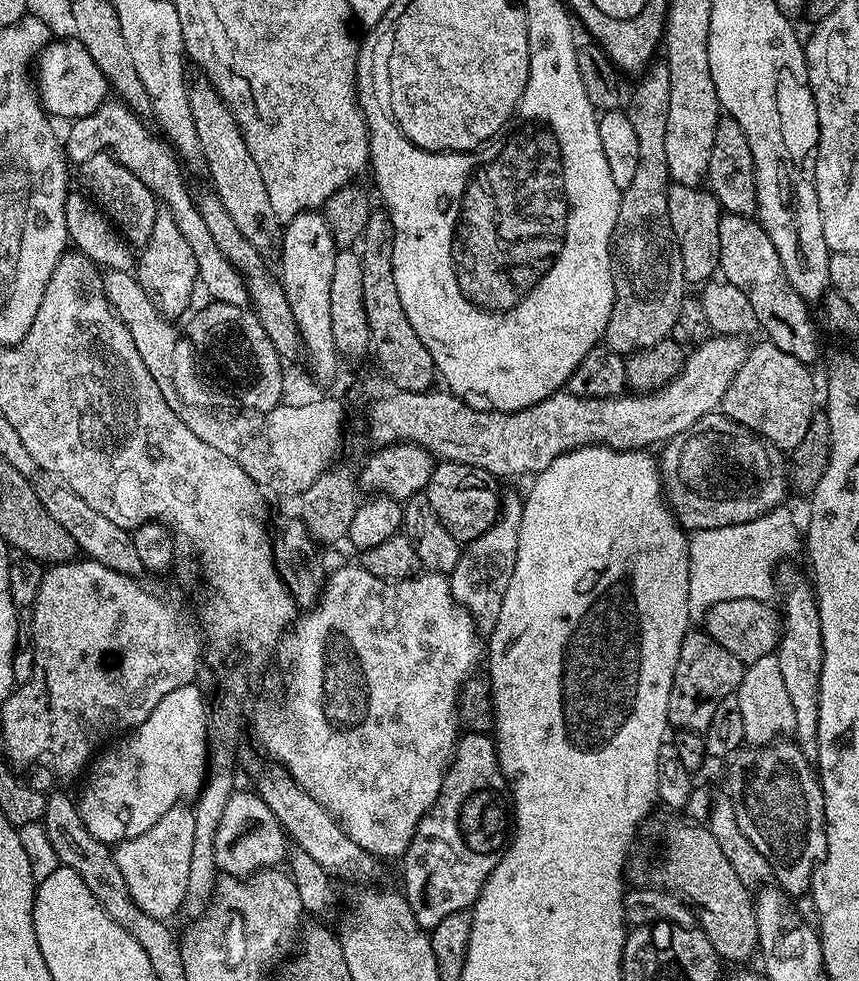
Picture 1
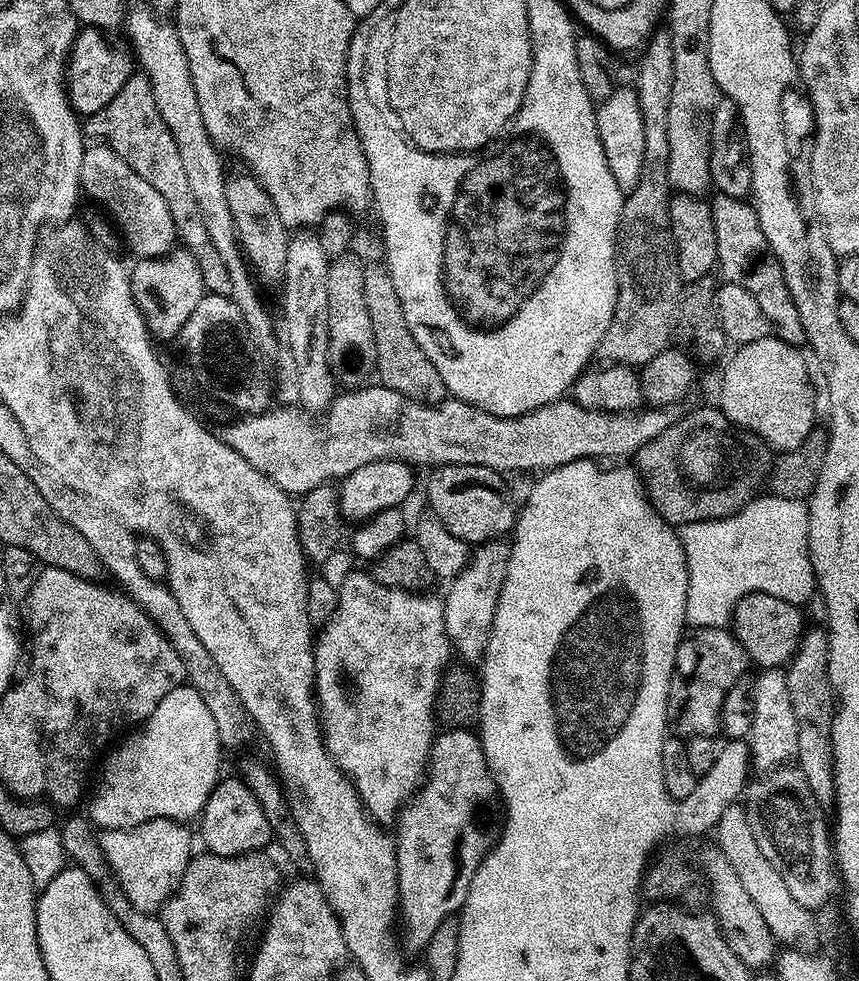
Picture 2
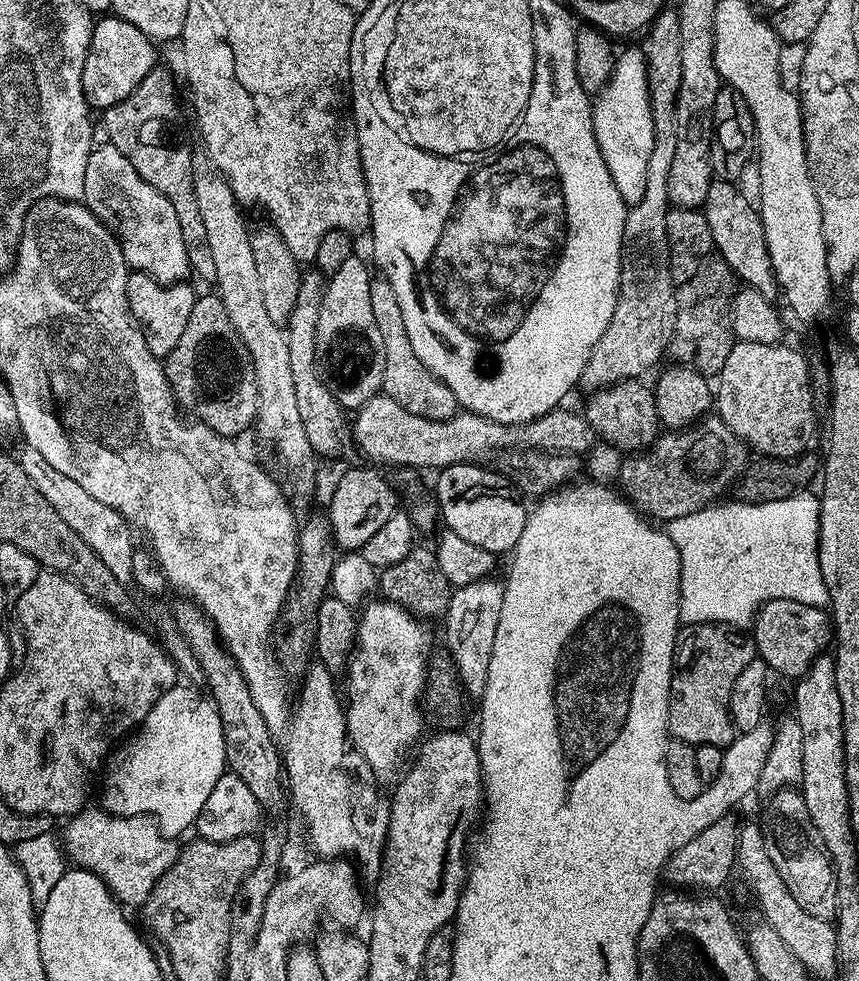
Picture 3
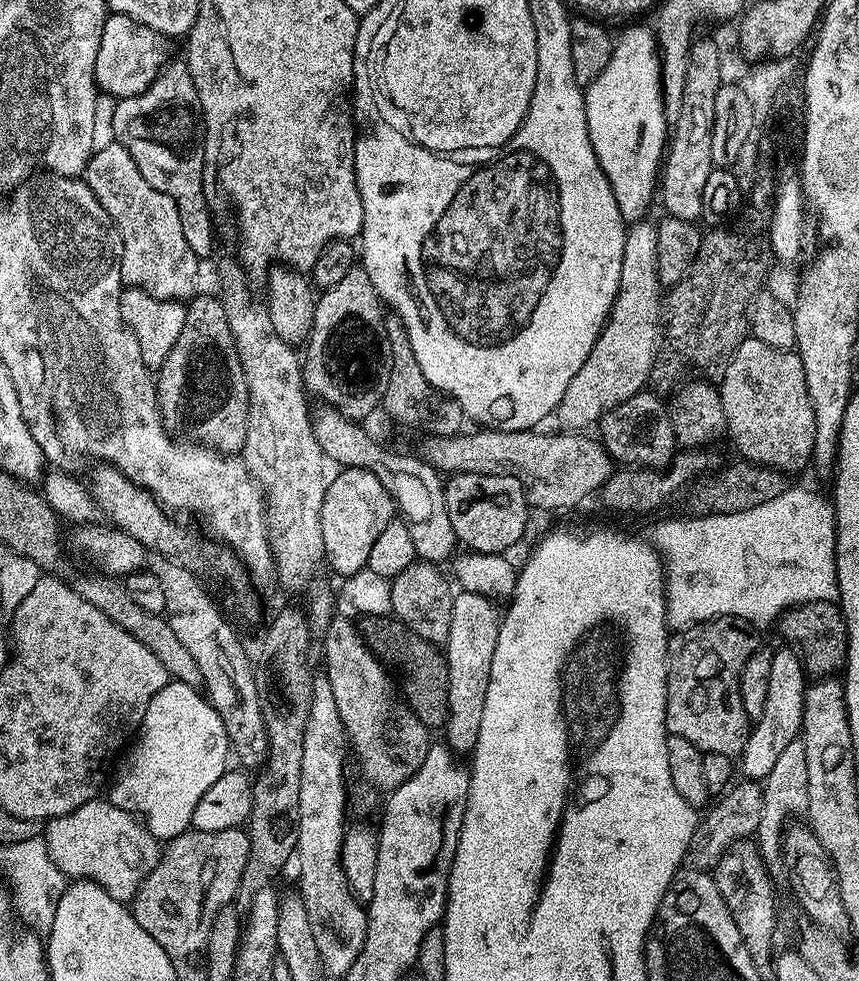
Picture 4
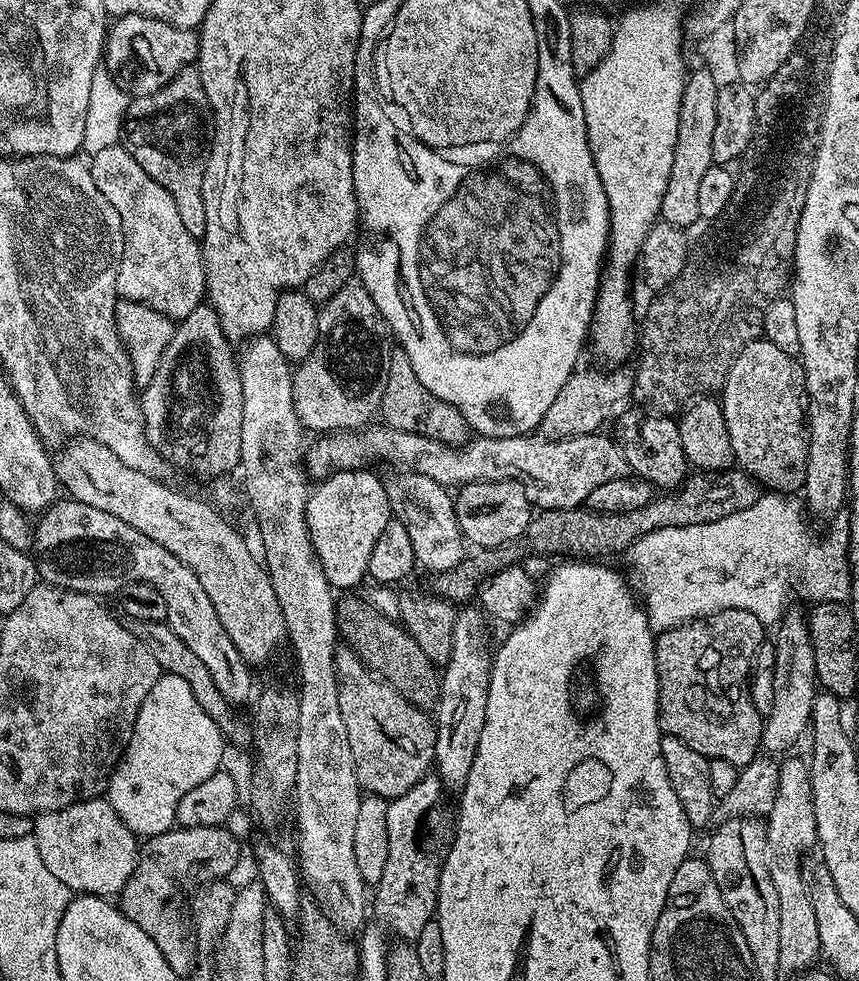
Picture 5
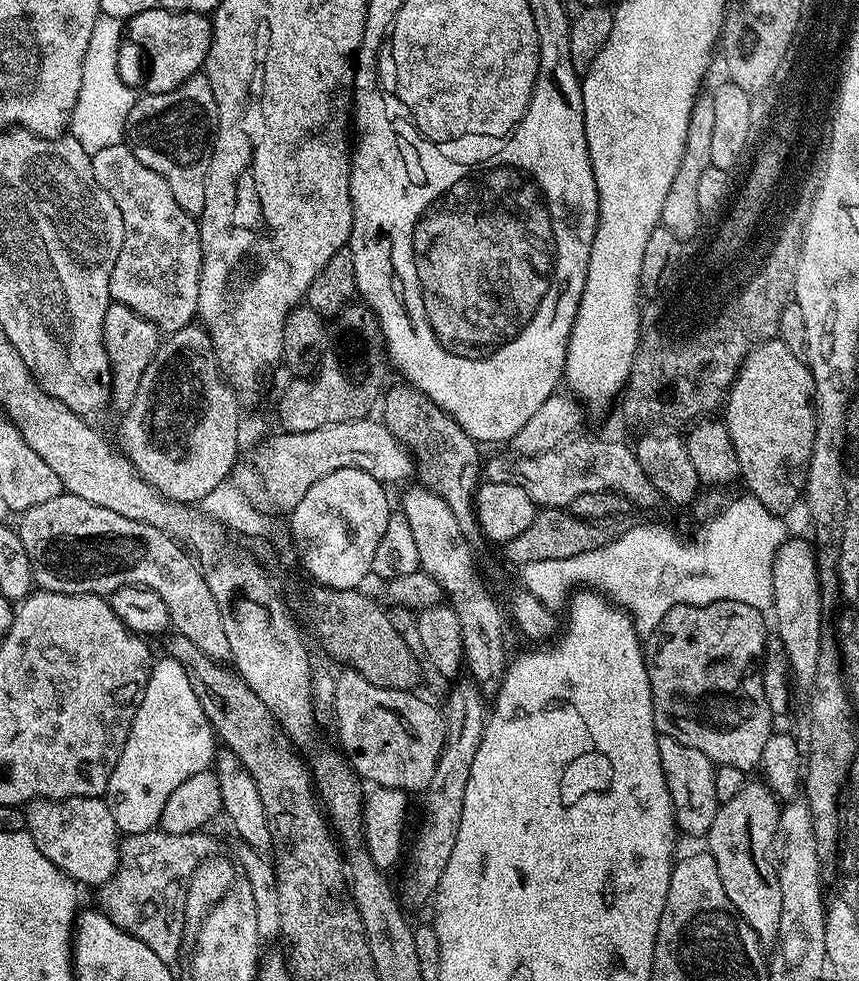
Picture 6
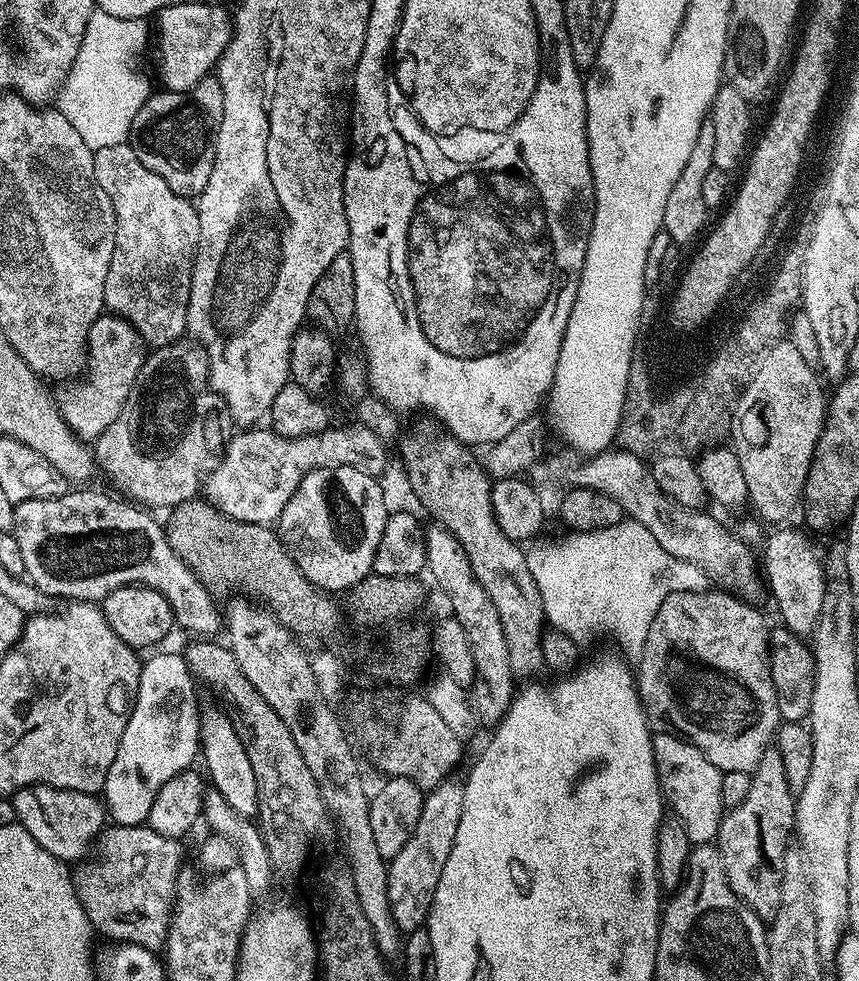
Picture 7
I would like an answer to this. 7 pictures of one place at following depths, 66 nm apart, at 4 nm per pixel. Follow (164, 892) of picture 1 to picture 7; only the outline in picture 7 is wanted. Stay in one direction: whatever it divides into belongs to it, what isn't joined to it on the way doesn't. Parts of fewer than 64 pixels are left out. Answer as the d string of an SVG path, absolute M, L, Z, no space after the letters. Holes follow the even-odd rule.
M36 784L33 788L13 792L10 799L17 821L28 831L30 838L34 838L34 842L38 842L42 850L50 850L54 858L65 862L83 861L91 848L93 851L100 833L106 827L106 809L91 792L62 790L54 786Z

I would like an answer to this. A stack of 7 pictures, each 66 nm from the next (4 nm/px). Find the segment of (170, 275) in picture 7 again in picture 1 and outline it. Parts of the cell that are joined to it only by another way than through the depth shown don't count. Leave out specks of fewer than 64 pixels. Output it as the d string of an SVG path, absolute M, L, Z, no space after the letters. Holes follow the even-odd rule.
M99 152L92 158L86 158L86 162L78 165L78 172L84 179L85 186L83 187L103 208L109 220L116 225L120 235L133 246L144 245L154 230L154 218L158 211L158 201L151 190L108 152Z

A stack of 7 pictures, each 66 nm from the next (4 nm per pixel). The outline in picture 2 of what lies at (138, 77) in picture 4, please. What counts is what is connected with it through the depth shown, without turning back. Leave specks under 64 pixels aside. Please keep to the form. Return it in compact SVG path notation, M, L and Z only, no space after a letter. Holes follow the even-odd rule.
M81 27L76 34L76 42L72 45L72 53L68 55L66 65L66 87L68 90L68 100L72 103L73 112L84 118L91 118L102 106L106 106L122 90L122 86L127 84L128 79L134 74L134 56L127 47L115 48L111 44L109 37L101 32L99 28Z

